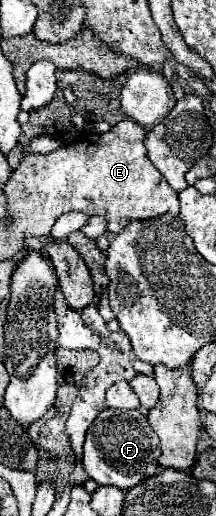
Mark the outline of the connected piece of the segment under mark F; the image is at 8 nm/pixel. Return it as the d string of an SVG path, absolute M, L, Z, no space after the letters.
M104 409L92 421L86 431L84 441L84 469L98 485L114 485L118 489L132 489L142 483L146 477L156 473L160 457L158 435L146 421L146 415L140 409L122 411L122 409Z

